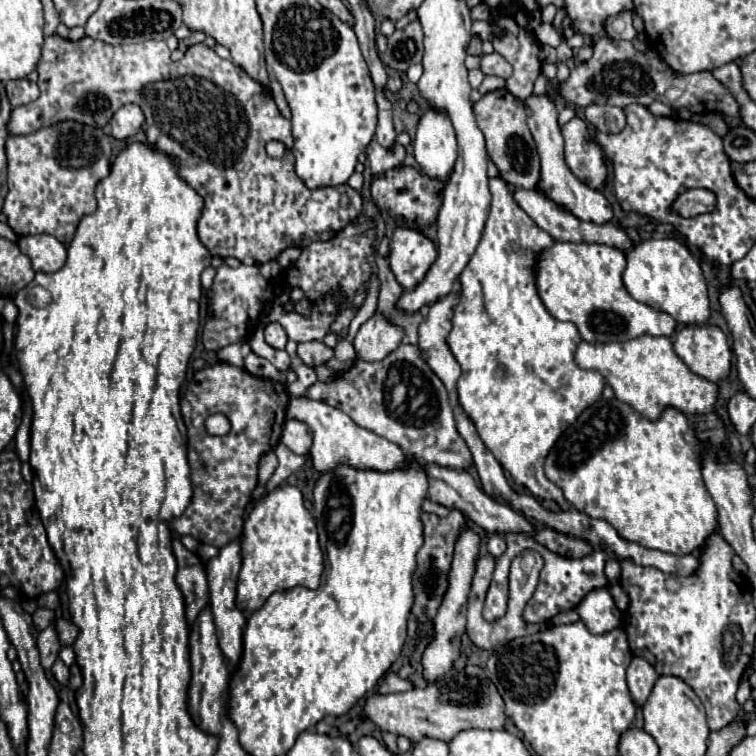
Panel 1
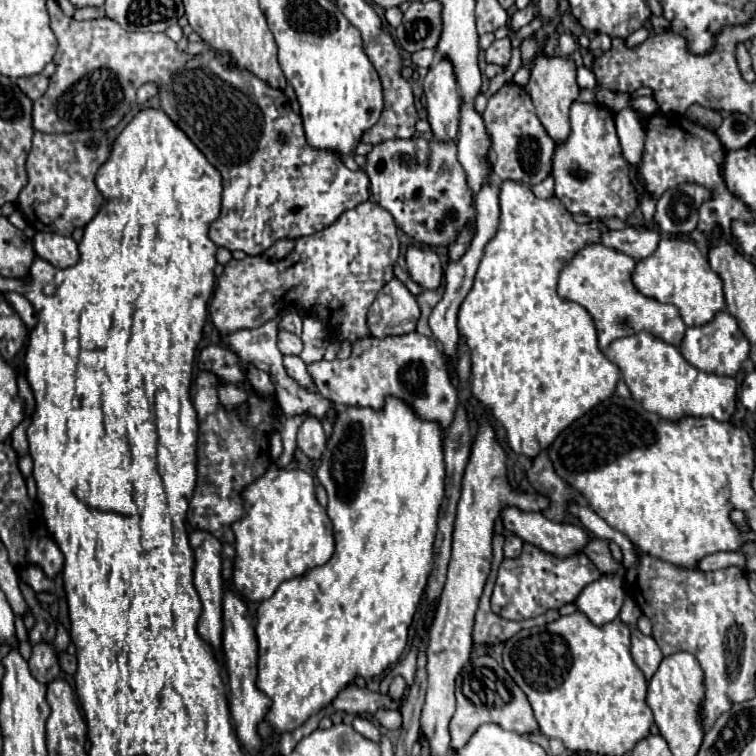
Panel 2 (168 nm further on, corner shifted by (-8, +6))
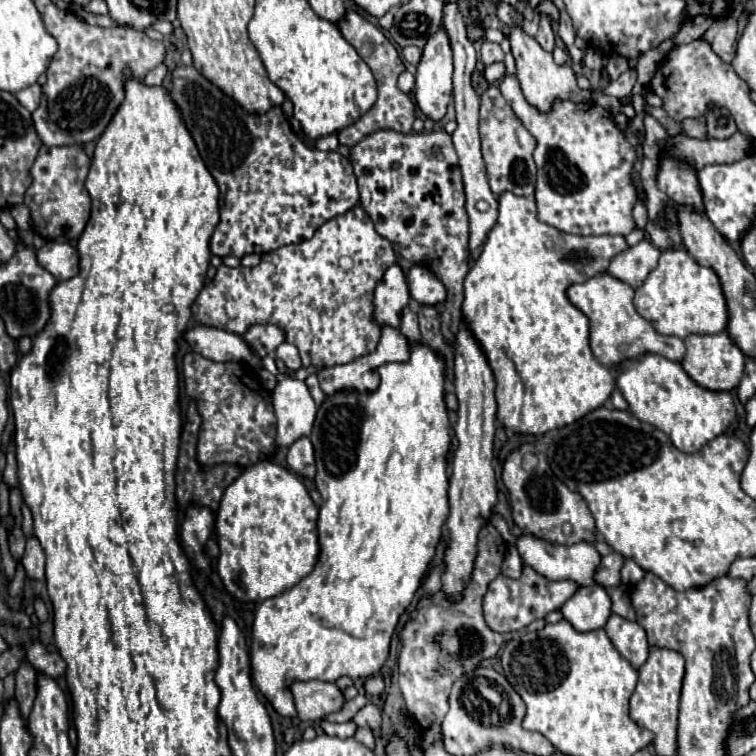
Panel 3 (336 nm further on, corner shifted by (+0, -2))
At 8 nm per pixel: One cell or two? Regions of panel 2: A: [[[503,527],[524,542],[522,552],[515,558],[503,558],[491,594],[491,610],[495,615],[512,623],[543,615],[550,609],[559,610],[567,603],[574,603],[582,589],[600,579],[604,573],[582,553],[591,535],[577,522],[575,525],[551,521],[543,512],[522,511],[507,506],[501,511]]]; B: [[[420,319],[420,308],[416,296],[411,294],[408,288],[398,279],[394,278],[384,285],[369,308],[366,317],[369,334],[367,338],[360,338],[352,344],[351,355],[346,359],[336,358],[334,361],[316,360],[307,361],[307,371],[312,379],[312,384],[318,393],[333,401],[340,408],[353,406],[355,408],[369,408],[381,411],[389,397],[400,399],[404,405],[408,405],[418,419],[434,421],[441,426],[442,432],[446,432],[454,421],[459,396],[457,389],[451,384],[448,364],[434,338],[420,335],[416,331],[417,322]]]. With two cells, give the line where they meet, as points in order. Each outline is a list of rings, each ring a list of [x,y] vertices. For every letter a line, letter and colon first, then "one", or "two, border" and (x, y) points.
A: two, border (524, 542), (531, 542), (556, 556), (566, 556), (569, 553), (581, 552)
B: two, border (415, 331), (385, 336), (383, 338), (369, 336)

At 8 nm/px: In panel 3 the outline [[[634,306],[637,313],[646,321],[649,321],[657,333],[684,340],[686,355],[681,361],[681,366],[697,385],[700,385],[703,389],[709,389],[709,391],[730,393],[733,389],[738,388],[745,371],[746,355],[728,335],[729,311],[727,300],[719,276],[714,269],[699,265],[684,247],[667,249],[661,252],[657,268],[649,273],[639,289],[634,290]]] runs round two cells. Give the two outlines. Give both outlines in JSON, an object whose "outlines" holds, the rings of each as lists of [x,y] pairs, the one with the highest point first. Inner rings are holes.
{"outlines":[[[[684,247],[661,252],[657,268],[649,273],[643,285],[634,290],[634,306],[637,313],[649,321],[661,335],[670,335],[685,340],[689,335],[712,335],[728,332],[729,311],[719,276],[711,267],[699,265]]],[[[728,332],[712,335],[693,334],[684,340],[686,355],[681,366],[697,385],[709,391],[725,391],[732,393],[738,388],[745,371],[745,358],[742,349],[732,341]]]]}

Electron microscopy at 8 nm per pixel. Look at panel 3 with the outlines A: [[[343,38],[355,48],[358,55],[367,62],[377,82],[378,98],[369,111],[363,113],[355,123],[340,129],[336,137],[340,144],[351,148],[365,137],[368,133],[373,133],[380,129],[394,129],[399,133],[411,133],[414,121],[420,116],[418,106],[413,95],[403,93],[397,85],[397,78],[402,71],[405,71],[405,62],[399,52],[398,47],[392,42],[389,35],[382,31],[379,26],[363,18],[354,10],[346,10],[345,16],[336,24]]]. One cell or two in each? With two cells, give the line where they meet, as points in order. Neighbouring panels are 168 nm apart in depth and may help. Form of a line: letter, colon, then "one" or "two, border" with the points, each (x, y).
A: one

